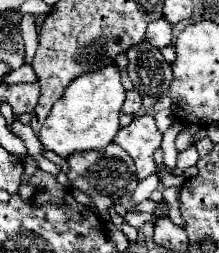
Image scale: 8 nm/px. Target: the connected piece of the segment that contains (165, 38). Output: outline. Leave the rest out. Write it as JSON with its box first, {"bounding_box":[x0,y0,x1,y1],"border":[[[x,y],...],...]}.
{"bounding_box":[146,20,172,48],"border":[[[154,20],[152,24],[148,24],[146,30],[146,38],[154,48],[164,48],[172,42],[172,24],[168,24],[168,20]]]}

